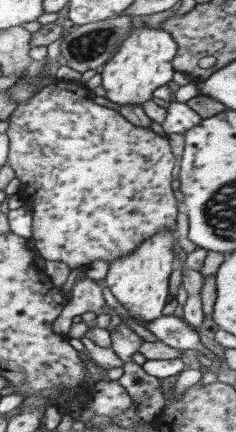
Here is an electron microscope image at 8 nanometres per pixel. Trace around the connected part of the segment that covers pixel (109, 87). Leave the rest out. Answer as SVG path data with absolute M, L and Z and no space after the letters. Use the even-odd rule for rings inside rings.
M136 24L104 63L99 74L103 97L119 106L137 104L142 107L147 100L152 100L152 92L156 88L172 80L174 71L170 63L176 52L176 42L167 31Z

